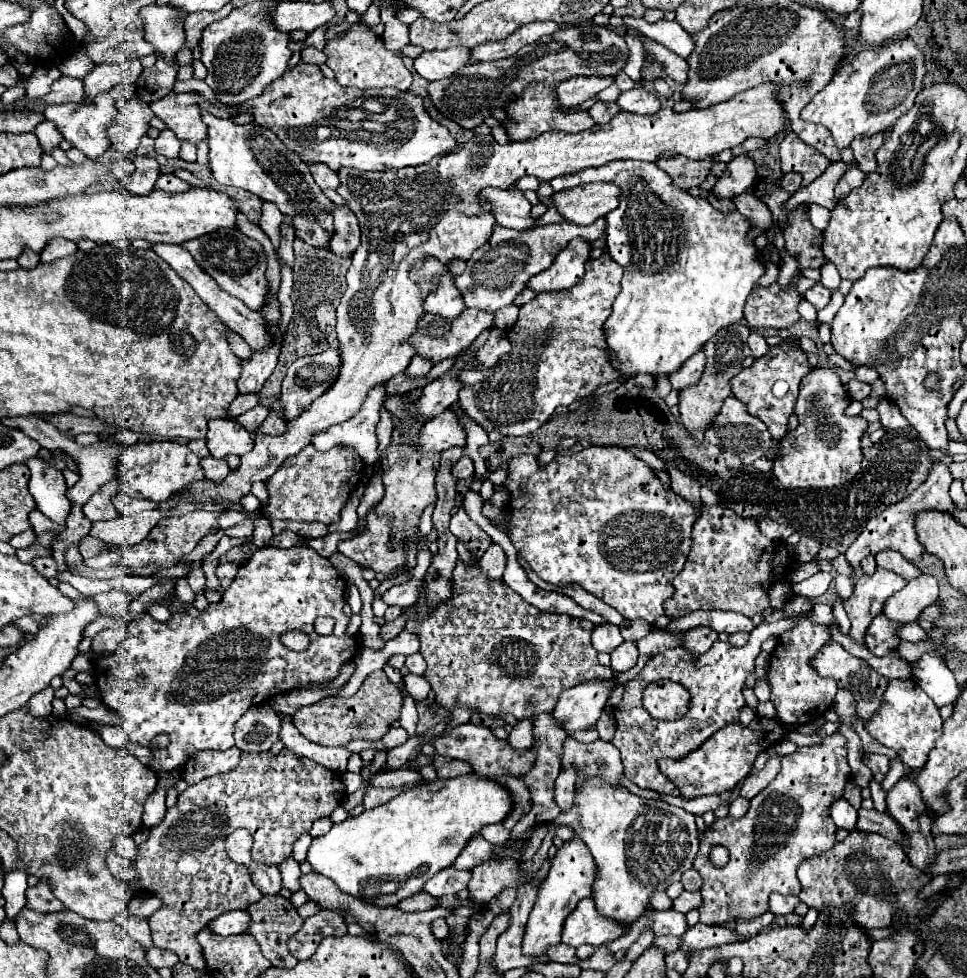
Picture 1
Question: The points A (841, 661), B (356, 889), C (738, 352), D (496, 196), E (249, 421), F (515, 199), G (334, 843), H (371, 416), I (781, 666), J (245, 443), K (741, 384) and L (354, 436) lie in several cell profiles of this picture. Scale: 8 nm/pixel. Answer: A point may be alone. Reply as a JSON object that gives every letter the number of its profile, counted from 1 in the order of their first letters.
{"A":1,"B":2,"C":3,"D":4,"E":5,"F":4,"G":2,"H":6,"I":7,"J":8,"K":9,"L":6}

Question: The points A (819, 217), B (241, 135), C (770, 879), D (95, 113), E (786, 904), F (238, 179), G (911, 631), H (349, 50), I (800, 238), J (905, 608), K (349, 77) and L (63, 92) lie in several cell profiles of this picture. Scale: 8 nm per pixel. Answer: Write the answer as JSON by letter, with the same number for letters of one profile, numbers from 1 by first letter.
{"A":1,"B":2,"C":3,"D":4,"E":5,"F":2,"G":6,"H":7,"I":8,"J":9,"K":7,"L":10}

